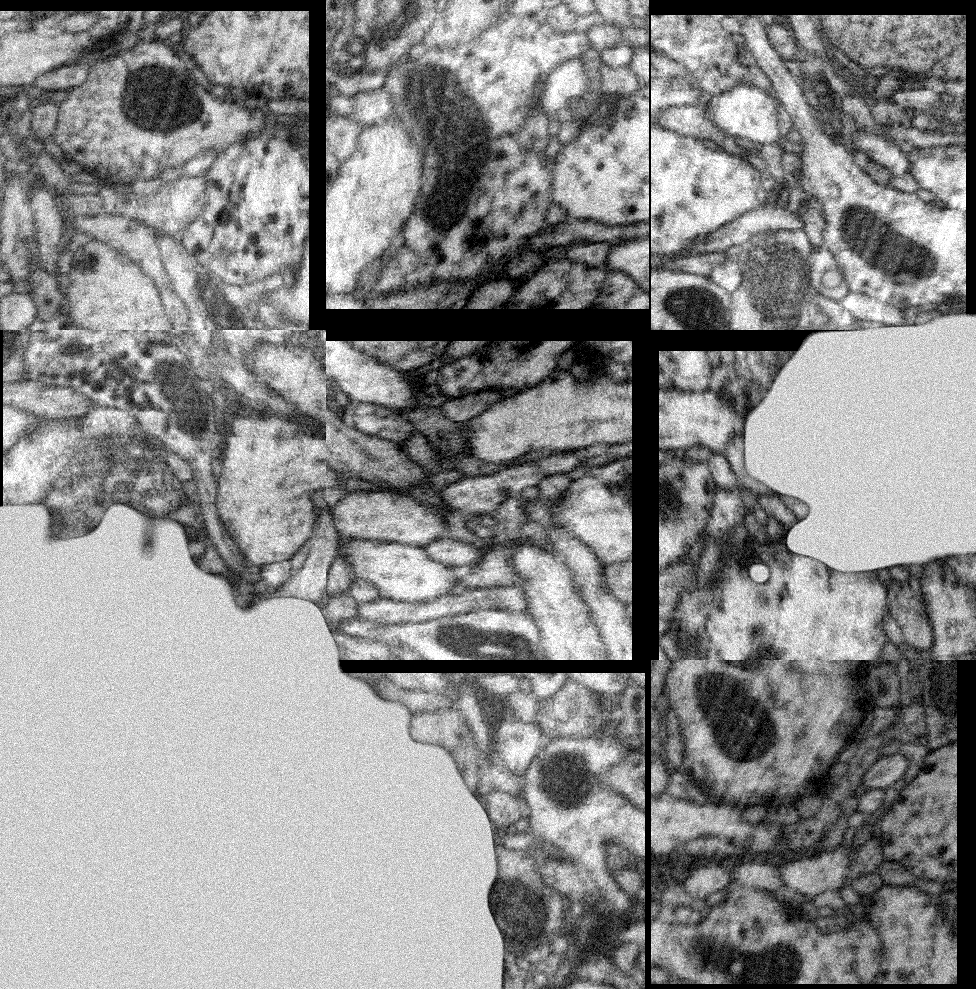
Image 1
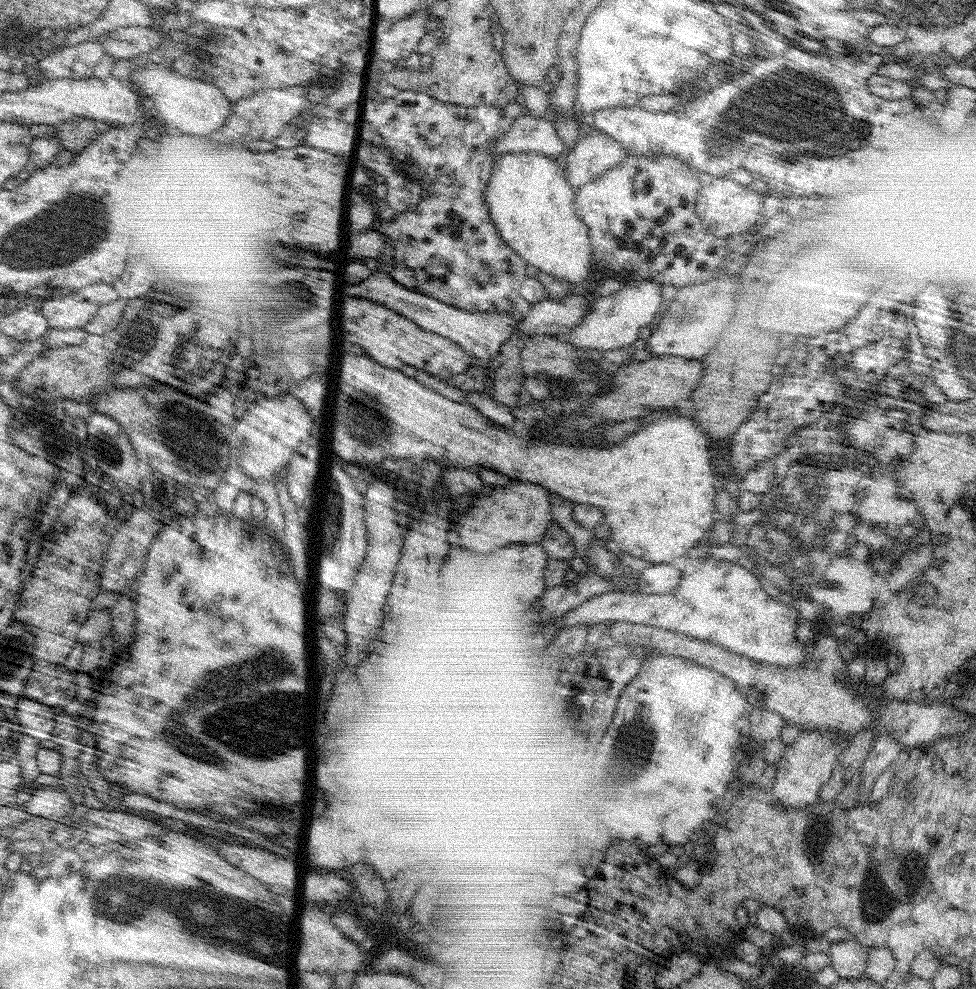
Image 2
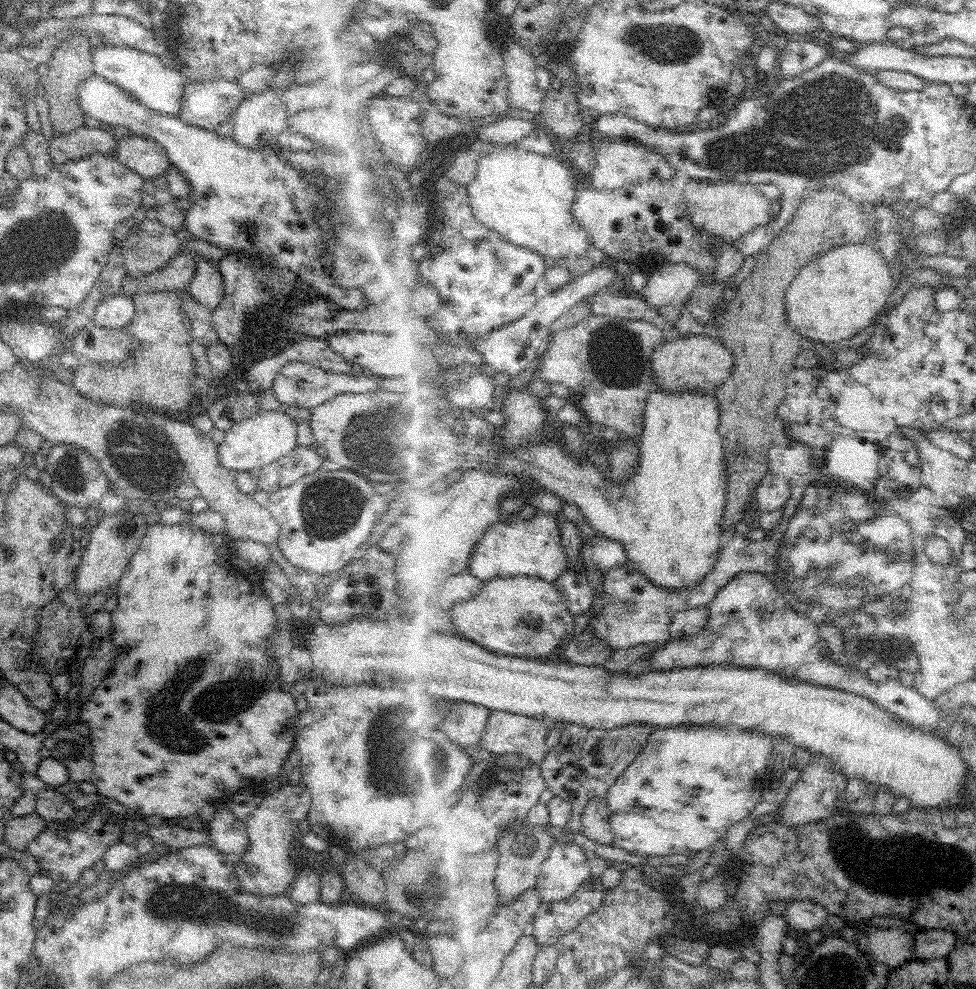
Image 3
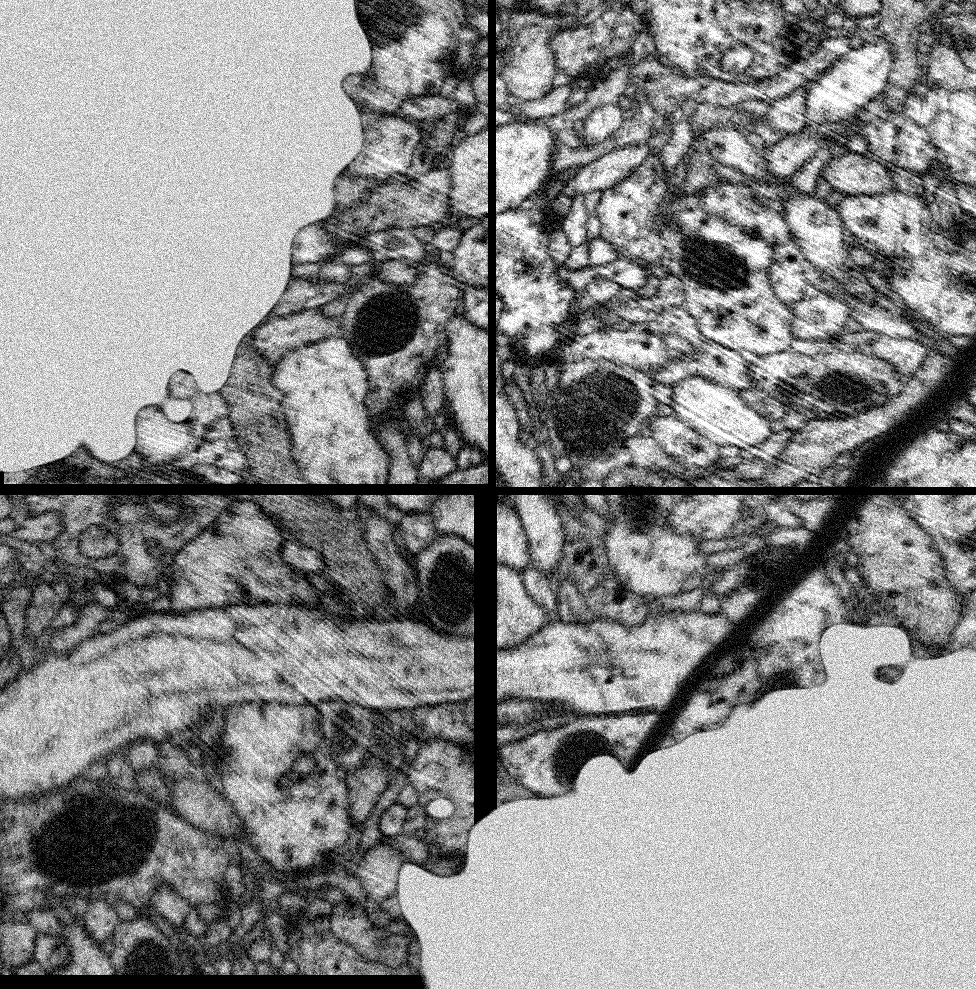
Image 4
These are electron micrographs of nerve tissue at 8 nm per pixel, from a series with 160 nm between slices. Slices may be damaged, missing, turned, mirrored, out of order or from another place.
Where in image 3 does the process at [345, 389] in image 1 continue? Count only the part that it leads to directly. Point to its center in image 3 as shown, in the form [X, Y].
[667, 286]

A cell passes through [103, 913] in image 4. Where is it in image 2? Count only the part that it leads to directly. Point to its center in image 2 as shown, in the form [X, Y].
[847, 960]

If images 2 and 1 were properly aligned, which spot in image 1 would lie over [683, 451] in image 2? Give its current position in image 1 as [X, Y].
[249, 432]

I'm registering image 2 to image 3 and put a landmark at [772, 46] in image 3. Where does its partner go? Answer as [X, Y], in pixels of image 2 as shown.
[738, 36]

